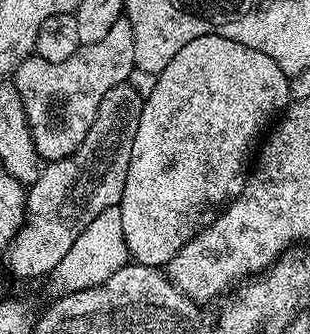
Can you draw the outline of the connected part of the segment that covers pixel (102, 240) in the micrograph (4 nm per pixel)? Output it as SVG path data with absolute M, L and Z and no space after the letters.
M120 205L108 207L87 226L79 238L72 243L66 257L50 272L47 283L54 297L77 293L79 290L91 289L104 284L111 274L117 272L126 263L129 255L126 250L126 239L123 238L123 218Z

